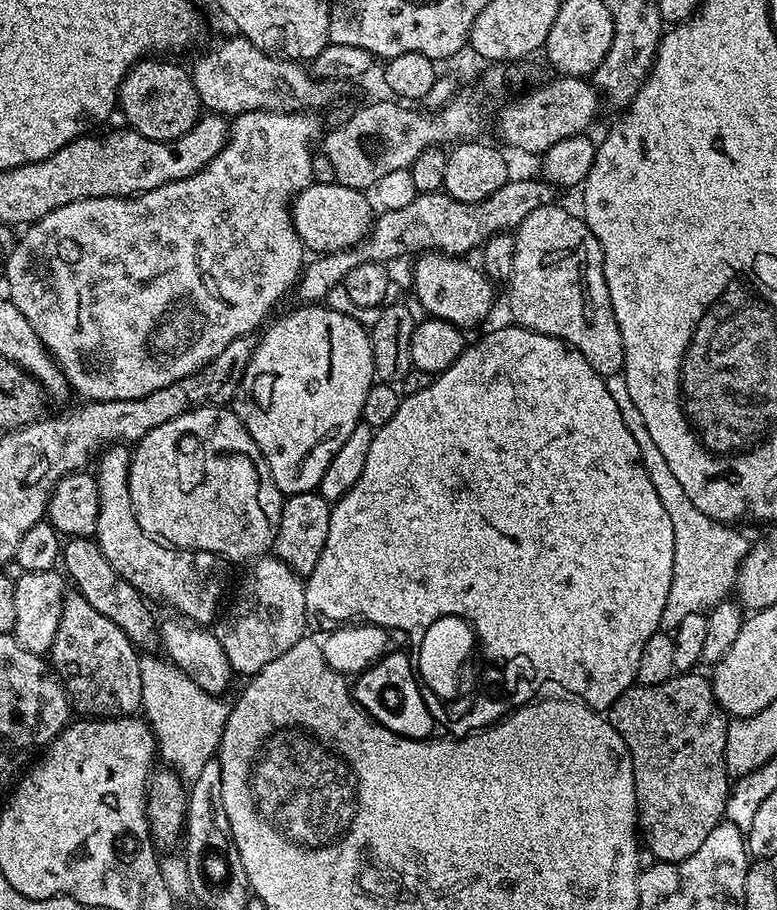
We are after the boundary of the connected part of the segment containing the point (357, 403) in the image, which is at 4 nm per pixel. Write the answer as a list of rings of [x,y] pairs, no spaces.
[[[312,302],[307,306],[300,306],[304,308],[296,308],[293,312],[286,313],[281,320],[274,321],[275,319],[273,319],[263,329],[263,332],[265,331],[264,337],[255,341],[250,366],[246,366],[246,374],[242,374],[242,382],[236,391],[234,401],[236,417],[244,423],[250,438],[254,438],[258,450],[262,450],[262,458],[266,458],[266,466],[270,466],[270,474],[274,478],[278,490],[285,497],[302,494],[303,492],[314,492],[319,489],[322,474],[326,474],[326,466],[330,466],[330,458],[334,458],[334,454],[338,454],[338,449],[342,447],[342,442],[346,442],[346,438],[350,438],[350,430],[354,430],[354,426],[361,423],[362,406],[366,402],[366,394],[370,394],[372,385],[376,380],[374,358],[372,357],[372,337],[369,329],[365,325],[363,328],[355,320],[357,318],[355,315],[349,314],[339,307],[336,307],[337,309],[323,308],[324,306],[323,303]]]

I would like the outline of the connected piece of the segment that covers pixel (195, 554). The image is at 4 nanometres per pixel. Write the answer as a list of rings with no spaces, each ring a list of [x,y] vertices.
[[[124,446],[109,447],[98,457],[94,468],[100,498],[94,537],[96,544],[102,554],[106,554],[106,562],[110,562],[110,566],[114,566],[114,570],[118,570],[118,574],[122,574],[122,578],[126,578],[126,582],[130,582],[143,596],[153,601],[165,600],[176,611],[173,613],[191,623],[211,625],[221,611],[220,599],[228,584],[228,576],[224,573],[225,561],[213,552],[169,546],[146,534],[146,530],[138,526],[134,502],[130,502],[129,459],[129,449]]]

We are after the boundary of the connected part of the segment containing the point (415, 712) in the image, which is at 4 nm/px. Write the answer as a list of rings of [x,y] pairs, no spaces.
[[[392,650],[383,655],[355,677],[356,684],[354,680],[350,691],[352,697],[362,706],[362,710],[366,710],[368,717],[386,726],[386,730],[405,740],[427,740],[433,735],[434,721],[422,698],[420,681],[414,671],[413,661],[408,661],[409,653],[405,652]]]

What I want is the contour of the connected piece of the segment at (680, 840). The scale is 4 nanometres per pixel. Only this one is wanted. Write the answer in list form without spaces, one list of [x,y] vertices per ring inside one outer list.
[[[674,674],[661,684],[640,684],[628,688],[606,712],[607,720],[614,726],[622,742],[626,742],[632,759],[638,828],[643,843],[660,862],[690,858],[690,854],[694,854],[694,850],[706,842],[710,830],[724,820],[724,807],[730,791],[728,767],[724,761],[730,720],[712,693],[709,677],[696,675]]]

